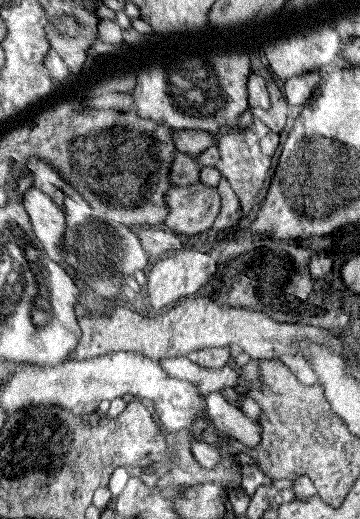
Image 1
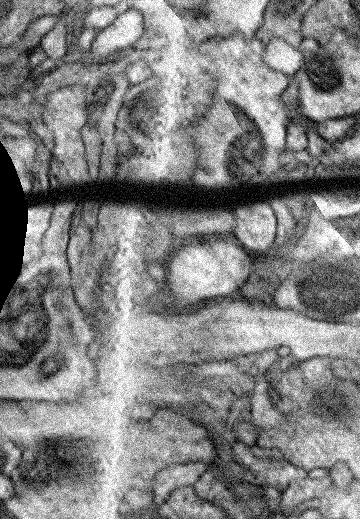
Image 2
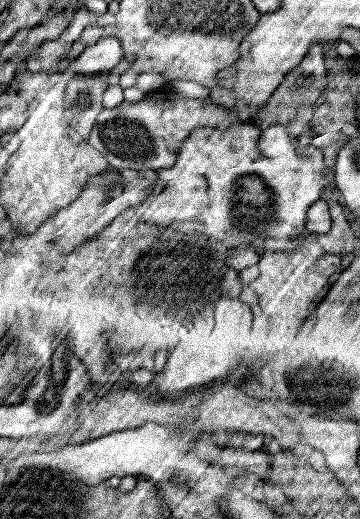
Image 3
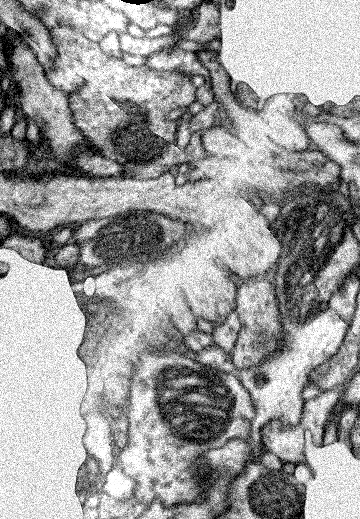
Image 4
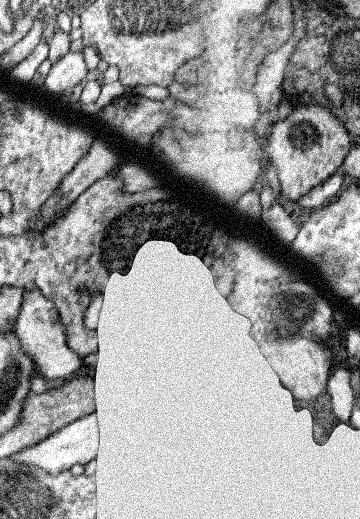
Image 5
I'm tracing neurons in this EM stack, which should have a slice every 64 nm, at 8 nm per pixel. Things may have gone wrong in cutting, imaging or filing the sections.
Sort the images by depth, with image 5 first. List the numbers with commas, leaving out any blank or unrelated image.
5, 3, 1, 2, 4

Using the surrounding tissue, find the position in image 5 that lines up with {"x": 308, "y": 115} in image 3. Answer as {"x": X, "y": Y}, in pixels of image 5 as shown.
{"x": 280, "y": 68}

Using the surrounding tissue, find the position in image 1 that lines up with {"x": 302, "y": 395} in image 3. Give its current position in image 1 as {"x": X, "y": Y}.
{"x": 274, "y": 302}

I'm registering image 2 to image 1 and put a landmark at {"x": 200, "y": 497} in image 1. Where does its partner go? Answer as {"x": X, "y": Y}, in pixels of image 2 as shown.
{"x": 239, "y": 498}

